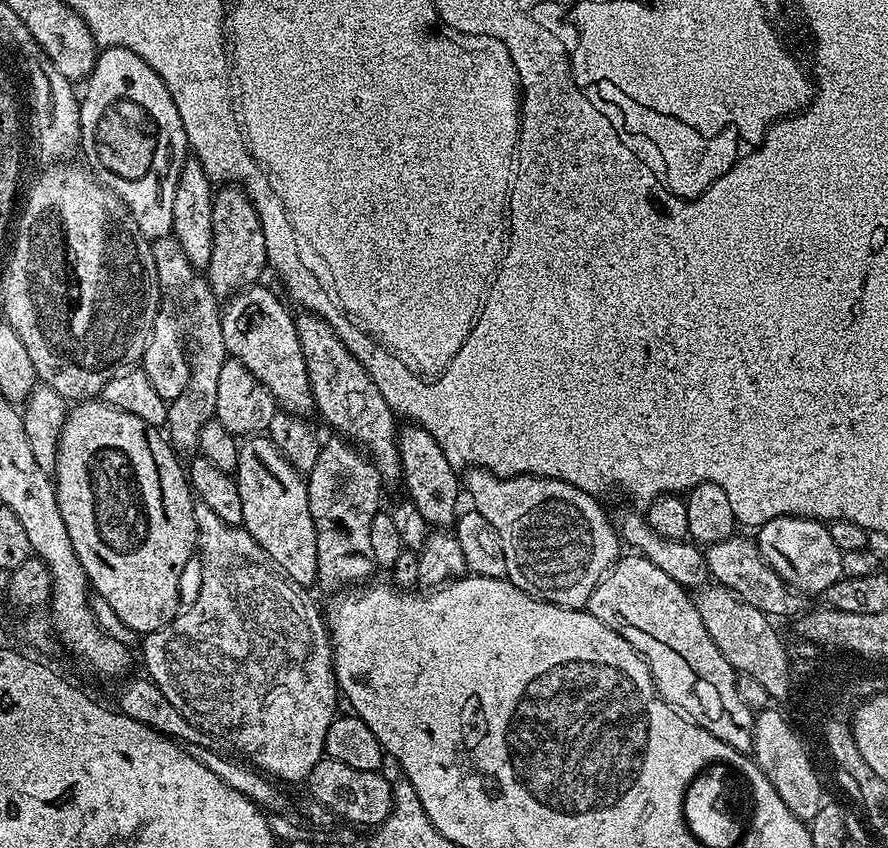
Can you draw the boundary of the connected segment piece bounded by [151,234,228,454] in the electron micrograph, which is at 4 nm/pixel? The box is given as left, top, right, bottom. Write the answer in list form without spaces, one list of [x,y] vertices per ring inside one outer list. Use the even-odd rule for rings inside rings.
[[[173,235],[155,237],[151,245],[161,295],[171,296],[178,302],[190,302],[186,310],[192,317],[192,322],[190,326],[187,325],[185,341],[190,378],[187,379],[183,393],[169,403],[166,439],[177,453],[192,454],[198,449],[198,434],[201,426],[215,417],[219,371],[228,359],[222,333],[220,316],[222,308],[219,297],[208,284],[207,277],[193,267],[186,258],[181,244]]]

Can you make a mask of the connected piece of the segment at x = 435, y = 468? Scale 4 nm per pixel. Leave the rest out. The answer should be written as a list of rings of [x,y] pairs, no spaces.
[[[413,423],[403,425],[397,433],[397,444],[399,446],[400,458],[400,473],[401,483],[404,484],[407,492],[407,497],[415,502],[418,507],[418,512],[422,514],[424,520],[434,528],[448,528],[455,523],[455,518],[458,514],[458,500],[460,492],[462,496],[462,486],[457,469],[450,466],[442,448],[438,446],[437,440],[425,428]]]

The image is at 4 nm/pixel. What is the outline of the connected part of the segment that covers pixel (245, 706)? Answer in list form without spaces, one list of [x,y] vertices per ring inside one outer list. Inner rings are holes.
[[[199,502],[193,503],[194,518],[196,519],[196,547],[198,560],[200,556],[200,589],[192,600],[188,609],[177,614],[166,626],[147,633],[144,640],[144,668],[147,679],[153,680],[166,694],[167,700],[175,706],[178,714],[185,716],[195,728],[201,728],[213,741],[221,740],[233,748],[233,753],[241,752],[243,759],[249,765],[255,766],[260,772],[269,774],[279,781],[300,780],[307,781],[308,776],[314,770],[314,766],[325,755],[324,743],[326,742],[326,730],[330,730],[333,720],[338,715],[336,700],[338,701],[338,689],[336,687],[336,672],[332,668],[332,645],[328,639],[325,619],[322,612],[316,609],[316,604],[307,596],[305,585],[294,582],[258,542],[239,524],[222,522],[210,506]]]

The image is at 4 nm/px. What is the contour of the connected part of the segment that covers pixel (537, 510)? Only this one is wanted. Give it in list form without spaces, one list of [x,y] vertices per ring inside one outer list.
[[[470,468],[463,473],[462,484],[467,495],[468,492],[472,495],[471,507],[482,514],[490,526],[494,526],[502,542],[502,554],[506,554],[508,571],[506,579],[535,600],[544,600],[563,608],[583,609],[598,582],[608,575],[621,555],[622,541],[610,516],[608,520],[607,514],[600,509],[601,501],[566,482],[547,480],[544,476],[501,478],[485,468]]]

